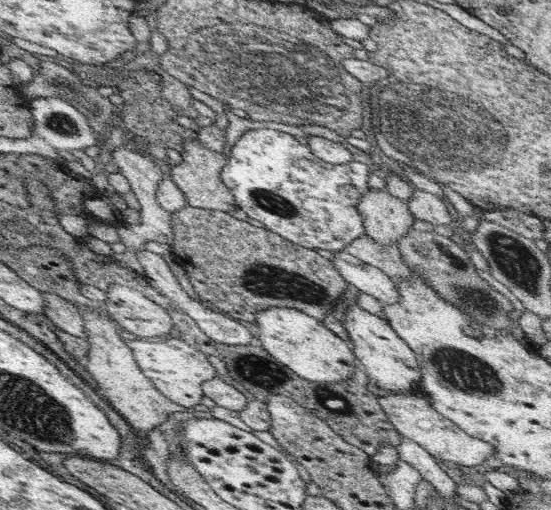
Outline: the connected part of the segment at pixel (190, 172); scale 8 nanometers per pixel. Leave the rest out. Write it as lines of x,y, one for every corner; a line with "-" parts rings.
198,139
183,140
184,151
183,163
177,166
171,166
169,169
168,178
183,191
184,197
189,205
195,208
218,210
222,213
230,213
231,210
237,209
234,196
221,178
221,170
226,165
225,155
213,150
207,150
204,144

